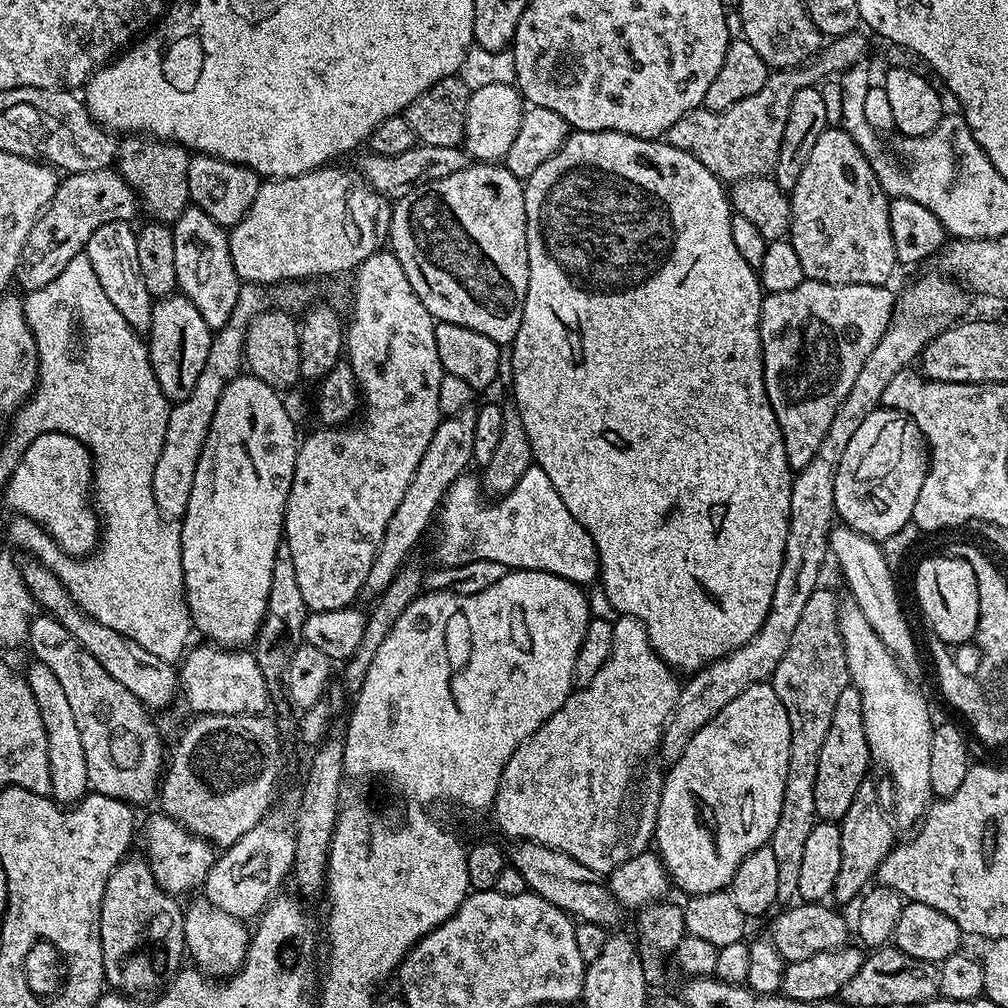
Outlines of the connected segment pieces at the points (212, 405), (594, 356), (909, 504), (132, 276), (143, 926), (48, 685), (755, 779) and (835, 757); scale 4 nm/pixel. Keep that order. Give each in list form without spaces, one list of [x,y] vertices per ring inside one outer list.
[[[244,302],[237,304],[227,326],[219,329],[213,335],[206,366],[202,370],[194,390],[190,390],[190,394],[185,400],[177,400],[169,407],[166,438],[162,442],[162,454],[158,454],[158,466],[154,466],[152,482],[156,509],[165,521],[183,521],[186,506],[190,502],[190,486],[194,486],[194,470],[198,466],[198,458],[202,454],[202,446],[206,442],[206,434],[210,430],[210,422],[214,416],[218,398],[229,377],[241,369],[244,354],[244,331],[247,330],[248,322],[254,315],[253,309],[248,309],[246,304]]]
[[[576,130],[576,131],[573,131],[573,132],[572,132],[572,133],[571,133],[571,134],[569,134],[569,136],[568,136],[568,137],[567,137],[567,138],[565,138],[565,140],[564,140],[564,144],[563,144],[563,145],[561,145],[561,147],[560,147],[560,149],[558,149],[558,150],[557,150],[557,152],[555,152],[555,153],[554,153],[554,155],[552,155],[552,156],[551,156],[551,157],[550,157],[550,158],[546,158],[546,162],[542,162],[542,166],[538,166],[538,170],[534,170],[534,174],[533,174],[533,175],[532,175],[532,176],[531,176],[531,178],[530,178],[530,179],[528,179],[528,180],[525,180],[525,181],[523,181],[523,186],[524,186],[524,209],[525,209],[525,210],[526,210],[526,242],[527,242],[527,243],[528,243],[528,289],[527,289],[527,290],[526,290],[526,302],[525,302],[525,303],[524,303],[524,309],[523,309],[523,310],[522,310],[522,322],[521,322],[521,323],[520,323],[520,325],[519,325],[519,326],[518,326],[518,334],[517,334],[517,335],[516,335],[516,338],[515,338],[515,340],[513,340],[513,341],[512,341],[512,343],[511,343],[511,345],[510,345],[510,351],[512,351],[512,388],[511,388],[511,384],[510,384],[510,392],[513,392],[513,394],[514,394],[514,395],[516,395],[516,397],[514,397],[514,403],[515,403],[515,406],[516,406],[516,408],[517,408],[517,410],[519,410],[519,411],[520,411],[520,417],[521,417],[521,418],[522,418],[522,426],[526,426],[526,434],[527,434],[527,435],[528,435],[528,437],[529,437],[529,438],[530,438],[530,446],[531,446],[531,447],[532,447],[532,459],[533,459],[533,461],[534,461],[534,464],[535,464],[535,467],[538,467],[538,468],[541,468],[541,469],[542,469],[542,470],[546,470],[546,478],[550,478],[550,482],[551,482],[551,483],[552,483],[552,485],[553,485],[553,486],[554,486],[554,490],[558,490],[558,498],[562,498],[562,502],[563,502],[563,503],[564,503],[564,505],[565,505],[565,506],[566,506],[566,510],[570,510],[570,514],[574,514],[574,518],[575,518],[575,519],[576,519],[576,521],[578,521],[578,522],[579,522],[579,523],[580,523],[580,525],[581,525],[581,526],[583,526],[583,528],[585,528],[585,530],[587,530],[587,532],[588,532],[588,533],[589,533],[589,534],[590,534],[590,538],[591,538],[591,539],[592,539],[592,541],[593,541],[593,542],[594,542],[594,546],[595,546],[595,547],[596,547],[596,553],[597,553],[597,554],[598,554],[598,558],[599,558],[599,559],[600,559],[600,574],[599,574],[599,577],[598,577],[598,580],[599,580],[599,583],[601,583],[601,582],[602,582],[602,583],[604,583],[604,596],[605,596],[605,598],[606,598],[606,599],[608,599],[608,600],[609,600],[609,602],[610,602],[610,603],[612,603],[612,604],[613,604],[613,606],[614,606],[614,607],[616,607],[616,608],[617,608],[617,610],[618,610],[618,611],[617,611],[617,613],[620,613],[620,614],[623,614],[623,615],[625,615],[625,616],[632,616],[632,617],[634,617],[634,619],[635,619],[635,620],[640,620],[640,621],[642,621],[642,623],[643,623],[643,624],[644,624],[644,628],[645,628],[645,629],[647,629],[647,631],[648,631],[648,637],[649,637],[649,638],[650,638],[650,640],[651,640],[651,642],[652,642],[652,645],[653,645],[653,646],[654,646],[654,648],[655,648],[655,650],[656,650],[656,652],[657,652],[657,653],[659,653],[659,655],[660,655],[660,656],[661,656],[661,657],[663,657],[663,659],[664,659],[664,660],[667,660],[667,662],[668,662],[668,663],[669,663],[669,665],[672,665],[672,666],[677,666],[677,665],[676,665],[676,664],[678,664],[678,665],[680,665],[680,666],[684,666],[684,667],[685,667],[685,668],[686,668],[686,669],[687,669],[687,670],[688,670],[688,671],[689,671],[689,672],[688,672],[688,673],[690,673],[690,674],[692,674],[692,673],[695,673],[695,672],[696,672],[696,671],[697,671],[697,670],[699,670],[699,669],[701,669],[701,668],[703,668],[703,667],[704,667],[704,665],[706,665],[706,664],[711,664],[711,663],[712,663],[712,661],[713,661],[713,660],[716,660],[716,659],[718,659],[718,658],[719,658],[719,657],[720,657],[720,656],[724,656],[724,655],[725,655],[725,653],[727,653],[727,652],[732,652],[732,651],[733,651],[733,649],[735,649],[735,648],[737,648],[737,647],[738,647],[738,646],[740,646],[740,645],[742,645],[742,644],[744,644],[744,643],[745,643],[745,641],[747,641],[747,640],[748,640],[748,639],[749,639],[749,637],[751,637],[751,636],[752,636],[752,635],[753,635],[753,633],[755,633],[755,632],[756,632],[756,631],[757,631],[757,629],[759,629],[759,628],[760,628],[760,626],[761,626],[761,624],[762,624],[762,622],[763,622],[763,621],[764,621],[764,619],[765,619],[765,617],[766,617],[766,616],[767,616],[767,614],[768,614],[768,611],[769,611],[769,608],[770,608],[770,604],[771,604],[771,602],[772,602],[772,599],[773,599],[773,598],[774,598],[774,586],[775,586],[775,585],[776,585],[776,583],[777,583],[777,582],[778,582],[778,574],[779,574],[779,573],[780,573],[780,567],[781,567],[781,566],[782,566],[782,562],[783,562],[783,561],[784,561],[784,551],[785,551],[785,550],[786,550],[786,534],[787,534],[787,533],[788,533],[788,511],[789,511],[789,510],[790,510],[790,506],[791,506],[791,505],[792,505],[792,480],[791,480],[791,479],[790,479],[790,469],[789,469],[789,467],[788,467],[788,459],[787,459],[787,458],[785,458],[785,454],[784,454],[784,440],[783,440],[783,439],[781,439],[781,437],[780,437],[780,429],[779,429],[779,428],[778,428],[778,427],[777,427],[777,425],[776,425],[776,416],[775,416],[775,415],[773,415],[773,413],[772,413],[772,408],[771,408],[771,406],[770,406],[770,405],[769,405],[769,404],[767,404],[767,402],[766,402],[766,397],[765,397],[765,394],[764,394],[764,368],[763,368],[763,364],[762,364],[762,363],[761,363],[761,361],[760,361],[760,302],[761,302],[761,299],[762,299],[762,289],[761,289],[761,286],[760,286],[760,278],[759,278],[759,275],[758,275],[758,272],[757,272],[757,269],[755,269],[755,268],[752,268],[752,267],[750,267],[750,265],[748,265],[748,263],[747,263],[747,262],[746,262],[746,258],[742,258],[742,254],[738,254],[738,250],[737,250],[737,249],[736,249],[736,248],[735,248],[735,247],[734,247],[734,238],[733,238],[733,237],[732,237],[732,236],[731,236],[731,235],[730,235],[730,222],[731,222],[731,221],[732,221],[732,218],[733,218],[733,215],[734,215],[734,209],[733,209],[733,207],[732,207],[732,205],[731,205],[731,203],[730,203],[730,196],[729,196],[729,193],[728,193],[728,192],[727,192],[727,191],[726,191],[726,188],[725,188],[725,185],[724,185],[724,184],[723,184],[723,183],[722,183],[722,182],[721,182],[721,181],[720,181],[720,180],[719,180],[719,179],[718,179],[718,177],[716,177],[716,175],[714,175],[714,173],[713,173],[713,172],[711,172],[711,171],[710,171],[710,170],[706,170],[706,166],[702,166],[702,162],[698,162],[698,158],[694,158],[694,157],[693,157],[693,156],[691,156],[691,155],[690,155],[690,153],[689,153],[689,152],[683,152],[683,151],[682,151],[682,150],[678,150],[678,149],[677,149],[677,148],[676,148],[676,145],[675,145],[675,143],[672,143],[672,142],[668,142],[668,144],[663,144],[663,143],[664,143],[664,142],[665,142],[665,141],[664,141],[664,140],[663,140],[663,139],[660,139],[660,138],[653,138],[653,139],[650,139],[650,140],[644,140],[644,139],[643,139],[643,138],[642,138],[642,137],[640,137],[640,136],[627,136],[627,135],[626,135],[626,134],[625,134],[625,133],[624,133],[624,132],[582,132],[582,131],[579,131],[579,130]]]
[[[877,408],[854,430],[846,454],[836,464],[835,515],[873,541],[882,542],[890,534],[898,534],[912,519],[929,463],[928,445],[915,422],[894,408]]]
[[[115,220],[106,222],[90,234],[90,242],[86,249],[86,255],[94,266],[94,274],[98,274],[98,282],[102,282],[102,290],[106,290],[106,298],[114,302],[118,314],[130,322],[134,331],[147,333],[152,317],[153,296],[146,290],[142,282],[141,267],[138,266],[137,247],[135,240],[137,233],[133,225],[127,220]]]
[[[132,859],[121,860],[106,882],[100,907],[100,941],[105,981],[113,989],[144,994],[147,988],[165,979],[167,968],[175,969],[180,964],[180,952],[184,948],[184,913],[182,904],[176,901],[179,899],[161,888],[153,865]]]
[[[33,659],[31,663],[28,672],[26,671],[26,679],[28,685],[34,690],[34,702],[38,702],[38,710],[42,714],[44,725],[48,727],[51,795],[61,805],[68,806],[77,798],[83,797],[88,788],[86,754],[82,754],[82,738],[78,734],[78,722],[74,722],[74,714],[70,711],[70,701],[66,699],[66,693],[58,683],[54,670],[50,670],[50,666],[46,666],[46,662],[38,659]]]
[[[768,682],[755,684],[746,690],[742,690],[742,694],[738,694],[738,698],[734,698],[734,702],[730,702],[730,706],[722,709],[710,723],[702,726],[702,730],[698,730],[698,734],[694,734],[694,738],[690,738],[686,750],[668,769],[665,786],[661,790],[661,805],[658,806],[658,818],[656,819],[656,830],[654,833],[655,851],[660,859],[663,860],[671,883],[675,887],[677,884],[684,891],[684,894],[697,896],[698,894],[718,892],[727,889],[731,885],[734,870],[738,868],[740,863],[750,853],[757,852],[758,849],[765,847],[772,839],[774,826],[778,826],[778,814],[782,810],[782,790],[786,790],[786,770],[788,769],[789,762],[790,718],[786,718],[786,706],[782,706],[778,694],[772,689],[771,683]]]
[[[855,686],[842,690],[834,705],[834,718],[830,718],[830,730],[826,730],[826,742],[822,742],[822,754],[818,754],[818,778],[814,778],[814,806],[817,817],[824,822],[843,820],[858,786],[869,775],[870,753],[866,742],[866,730],[862,718],[862,698]]]

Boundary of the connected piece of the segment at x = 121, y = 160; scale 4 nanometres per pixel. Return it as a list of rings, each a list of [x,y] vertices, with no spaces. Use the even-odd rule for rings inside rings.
[[[124,138],[118,144],[118,171],[132,188],[135,188],[145,203],[150,202],[152,216],[157,221],[177,220],[184,208],[189,207],[188,162],[189,149],[170,139]]]

